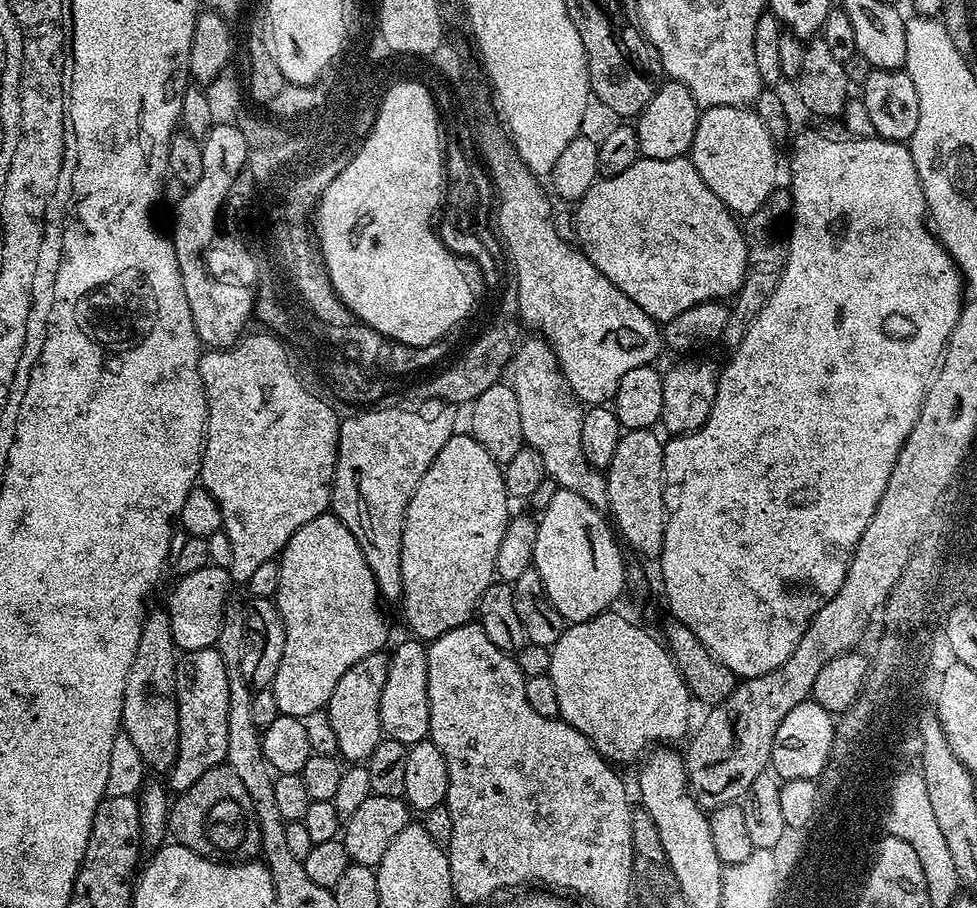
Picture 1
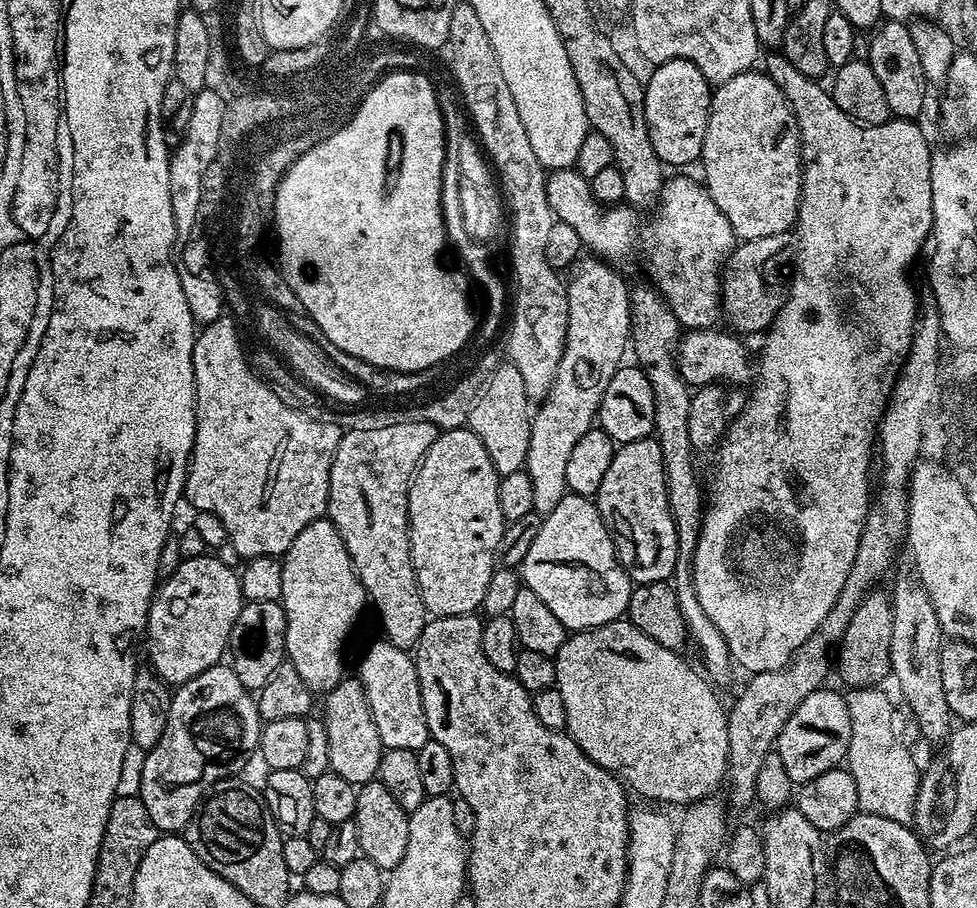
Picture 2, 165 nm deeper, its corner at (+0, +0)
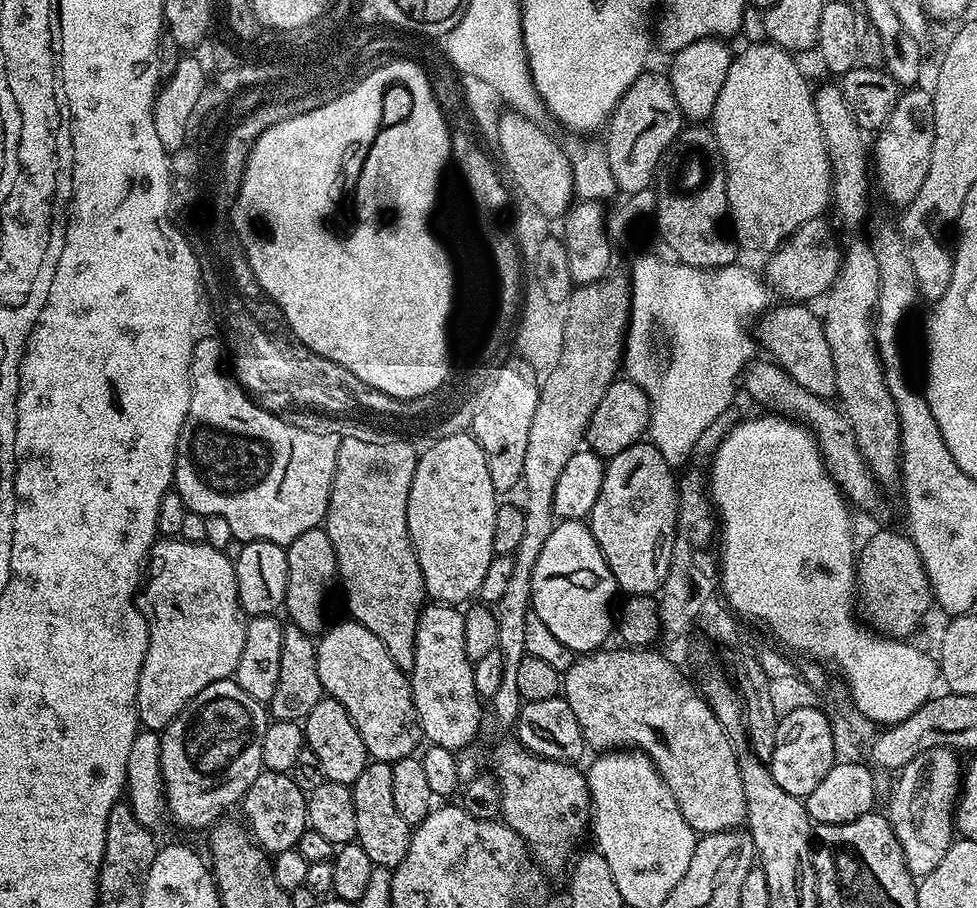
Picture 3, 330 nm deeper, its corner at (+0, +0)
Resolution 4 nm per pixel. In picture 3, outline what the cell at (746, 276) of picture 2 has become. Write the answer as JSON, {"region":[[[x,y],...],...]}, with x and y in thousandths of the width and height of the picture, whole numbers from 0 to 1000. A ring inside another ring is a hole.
{"region":[[[840,240],[821,244],[816,256],[812,256],[806,265],[789,279],[780,304],[794,322],[807,333],[831,333],[831,329],[842,327],[852,312],[856,309],[856,301],[860,297],[861,274],[858,264],[852,261],[853,252],[847,252],[849,243]],[[852,254],[852,256],[851,256]]]}

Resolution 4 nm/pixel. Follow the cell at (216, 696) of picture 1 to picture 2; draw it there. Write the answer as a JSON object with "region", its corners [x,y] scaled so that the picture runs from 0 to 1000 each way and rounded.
{"region":[[[229,729],[207,738],[199,747],[183,754],[176,762],[174,791],[170,791],[170,804],[158,823],[150,825],[148,843],[145,847],[142,879],[145,888],[154,895],[154,905],[158,905],[161,917],[184,919],[191,912],[194,901],[200,896],[205,881],[224,859],[241,856],[254,841],[257,833],[263,831],[266,822],[268,794],[266,783],[262,781],[259,763],[244,751],[244,742]]]}

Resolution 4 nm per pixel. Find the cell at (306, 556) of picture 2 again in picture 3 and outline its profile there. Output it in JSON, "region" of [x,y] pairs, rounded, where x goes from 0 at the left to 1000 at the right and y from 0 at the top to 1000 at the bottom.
{"region":[[[327,580],[313,584],[313,588],[305,588],[305,593],[301,593],[301,597],[294,600],[294,605],[295,644],[291,660],[291,670],[293,675],[295,674],[294,682],[305,688],[310,696],[327,697],[333,691],[332,652],[338,651],[340,643],[342,648],[342,640],[346,634],[342,601],[338,597],[335,585]]]}

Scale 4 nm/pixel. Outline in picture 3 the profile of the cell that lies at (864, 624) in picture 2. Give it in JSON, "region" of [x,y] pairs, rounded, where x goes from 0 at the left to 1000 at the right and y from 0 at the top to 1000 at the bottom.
{"region":[[[905,581],[895,587],[885,599],[883,596],[879,600],[876,617],[876,645],[883,677],[884,674],[888,677],[887,686],[906,703],[932,702],[942,682],[949,676],[950,669],[956,665],[942,608],[932,590],[921,586]]]}

